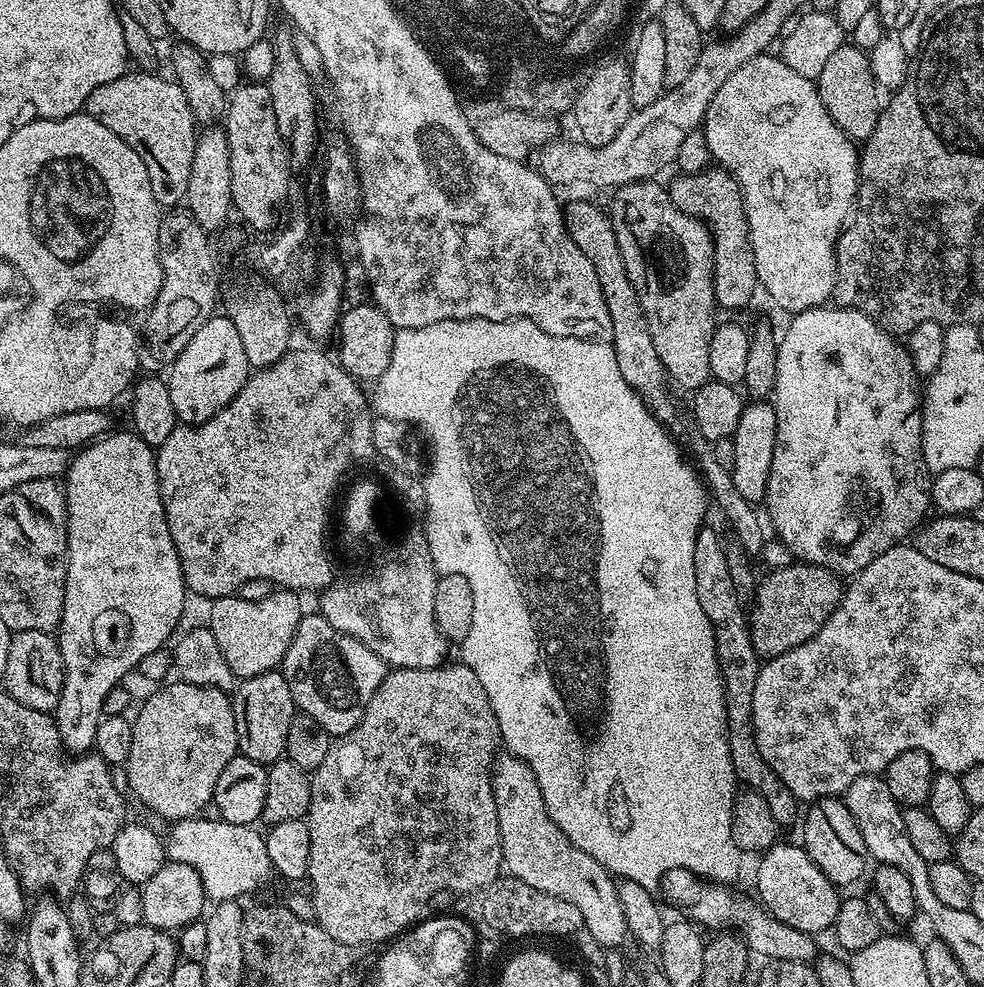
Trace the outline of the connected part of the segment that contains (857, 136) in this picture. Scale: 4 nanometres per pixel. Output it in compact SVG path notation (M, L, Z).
M845 42L826 61L820 76L814 80L816 88L820 91L822 106L830 114L830 118L853 142L866 142L870 134L874 134L874 126L878 122L882 111L881 93L871 73L869 53L854 45Z

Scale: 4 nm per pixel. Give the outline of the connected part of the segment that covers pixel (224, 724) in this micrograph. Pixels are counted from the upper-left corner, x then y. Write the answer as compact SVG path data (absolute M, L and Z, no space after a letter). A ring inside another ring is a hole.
M183 682L165 683L140 708L140 713L131 721L133 742L126 769L132 792L153 812L167 822L199 817L204 807L213 803L212 795L218 786L226 762L238 754L238 730L235 728L235 712L229 693L210 686L194 686Z

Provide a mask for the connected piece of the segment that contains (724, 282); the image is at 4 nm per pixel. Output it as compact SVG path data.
M709 166L701 172L689 172L676 174L672 181L667 181L668 197L678 210L690 214L696 220L701 220L708 226L714 242L714 294L716 303L721 309L744 308L752 300L752 295L758 292L756 267L754 266L754 250L748 237L748 223L746 222L746 210L744 209L744 195L738 186L738 182L722 167Z

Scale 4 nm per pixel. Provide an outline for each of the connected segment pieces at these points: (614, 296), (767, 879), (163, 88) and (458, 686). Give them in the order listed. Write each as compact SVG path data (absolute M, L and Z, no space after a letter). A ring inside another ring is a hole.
M574 200L569 205L566 204L562 213L567 232L594 266L599 285L602 286L603 298L611 320L610 343L614 350L614 358L618 358L618 370L622 378L626 378L626 382L640 395L645 406L656 415L661 424L671 425L671 420L676 416L676 408L668 397L668 388L670 389L668 374L658 358L658 350L654 350L654 340L650 336L645 312L638 302L637 292L629 280L629 275L626 274L625 262L618 249L611 217L586 200Z
M777 842L759 860L755 895L765 911L795 930L811 934L827 933L836 921L842 896L841 893L836 893L839 892L837 885L832 884L830 878L826 878L826 874L818 870L818 866L814 866L803 847L799 843Z
M129 70L114 78L114 82L98 86L98 90L88 95L86 111L102 122L106 130L118 134L118 138L122 138L122 142L146 162L146 174L150 174L150 190L154 190L154 198L161 209L172 210L188 195L198 132L186 94L182 94L182 86L167 75L155 76L154 73L152 70Z
M445 662L436 668L392 668L378 686L374 698L370 698L358 726L344 736L335 737L326 758L322 758L322 766L311 773L312 789L306 817L310 834L310 862L306 880L312 883L310 897L317 910L316 923L338 942L383 945L417 923L425 915L427 900L438 890L450 890L455 894L473 893L482 886L494 883L501 875L504 855L498 834L498 810L494 810L492 793L492 761L496 759L502 744L498 718L494 718L490 698L486 698L486 690L482 690L478 674L462 662L455 663Z

